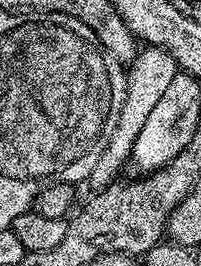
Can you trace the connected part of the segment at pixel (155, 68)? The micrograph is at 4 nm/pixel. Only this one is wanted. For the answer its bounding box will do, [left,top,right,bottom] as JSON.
[88,46,179,190]

